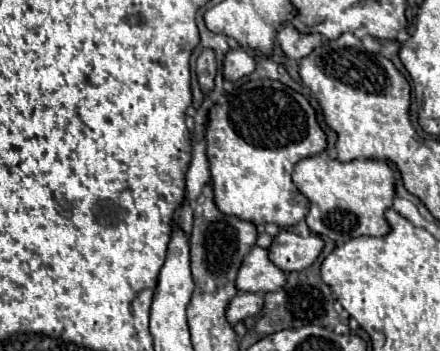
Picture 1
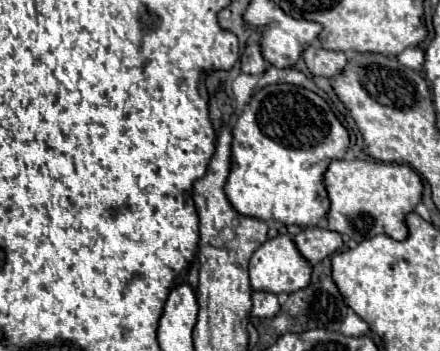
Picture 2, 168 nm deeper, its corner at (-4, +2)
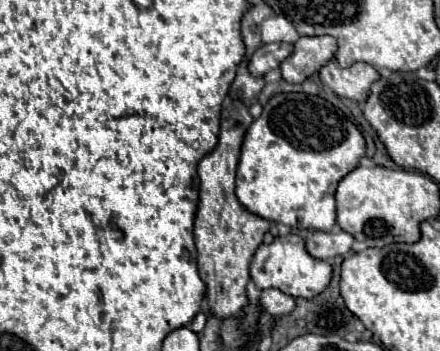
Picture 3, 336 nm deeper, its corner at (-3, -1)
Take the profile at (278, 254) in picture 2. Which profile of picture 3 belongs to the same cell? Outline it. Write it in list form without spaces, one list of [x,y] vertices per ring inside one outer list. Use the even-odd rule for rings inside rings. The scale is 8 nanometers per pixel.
[[[293,233],[275,237],[273,243],[269,243],[269,245],[263,243],[251,261],[251,281],[255,283],[255,287],[259,291],[275,287],[291,297],[305,297],[305,299],[315,297],[329,285],[331,273],[333,273],[331,265],[309,257],[309,253],[305,251],[303,237],[293,235]]]

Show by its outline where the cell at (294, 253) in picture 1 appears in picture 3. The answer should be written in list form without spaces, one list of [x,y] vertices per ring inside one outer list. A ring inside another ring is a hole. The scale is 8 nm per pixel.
[[[339,226],[333,231],[313,231],[305,239],[305,249],[311,257],[321,261],[331,261],[337,255],[347,255],[351,251],[351,243],[355,241],[349,233]]]

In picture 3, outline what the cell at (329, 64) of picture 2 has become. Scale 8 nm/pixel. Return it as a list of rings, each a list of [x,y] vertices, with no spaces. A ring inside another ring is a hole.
[[[327,61],[317,71],[319,81],[341,97],[365,101],[369,85],[379,77],[379,73],[367,63],[355,63],[351,67],[339,67],[335,61]]]

